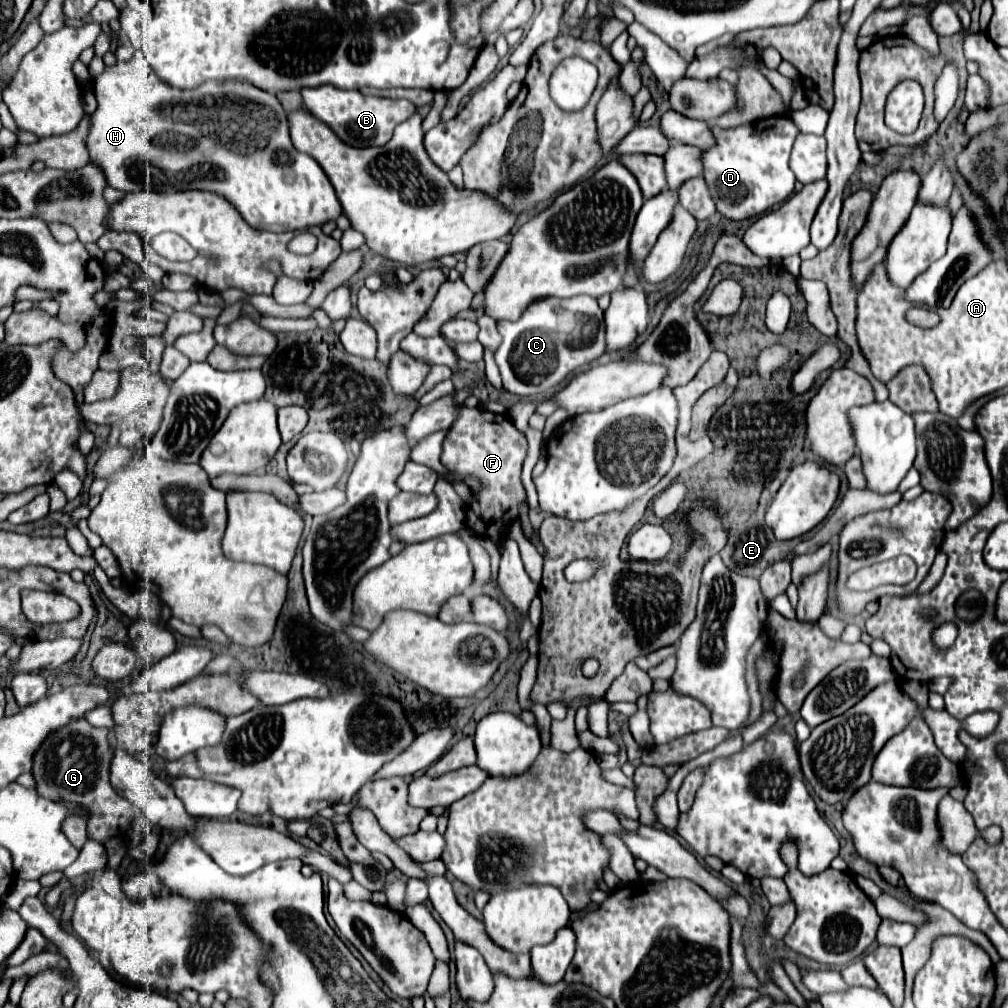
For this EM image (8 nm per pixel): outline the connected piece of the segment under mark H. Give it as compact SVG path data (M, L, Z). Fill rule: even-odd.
M136 51L130 61L116 61L116 65L106 67L94 79L94 91L96 91L96 99L98 99L98 109L90 117L90 129L88 129L88 135L86 135L86 149L90 153L90 161L96 161L96 165L100 165L100 169L104 169L104 177L106 177L110 187L120 189L124 193L134 193L134 191L144 191L144 189L152 189L152 191L158 191L158 193L172 193L172 191L186 191L186 189L214 191L218 195L224 195L232 205L236 205L236 209L242 213L242 217L252 227L266 229L266 231L276 231L276 233L298 231L298 229L306 229L306 227L312 227L312 225L324 225L328 221L336 221L342 215L342 205L340 205L338 197L334 195L334 187L328 181L322 167L310 155L298 153L294 149L294 145L290 141L290 135L288 135L288 119L286 119L286 113L284 113L280 101L272 93L258 89L250 81L240 81L240 79L206 81L204 85L196 87L196 93L194 93L194 89L192 91L172 89L172 85L164 85L164 81L160 81L156 77L156 73L152 73L148 61L144 59L144 53Z

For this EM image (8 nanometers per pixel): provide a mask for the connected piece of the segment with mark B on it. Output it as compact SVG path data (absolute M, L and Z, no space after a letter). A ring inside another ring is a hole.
M320 85L312 89L302 89L304 107L322 123L326 123L344 143L352 147L376 147L392 139L392 131L398 123L406 121L416 113L416 105L406 99L380 99L362 95L360 91L344 91L334 85ZM346 125L346 127L342 127Z

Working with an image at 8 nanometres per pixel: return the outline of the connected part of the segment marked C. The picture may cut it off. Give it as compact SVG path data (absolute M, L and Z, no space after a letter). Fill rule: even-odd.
M576 295L572 299L540 299L534 301L518 321L498 321L498 331L502 335L502 345L496 351L496 365L502 375L502 385L506 391L520 397L546 395L556 385L560 385L572 371L582 365L592 363L604 353L604 313L598 301L588 295ZM560 309L576 315L572 317L570 329L568 319L562 319Z

